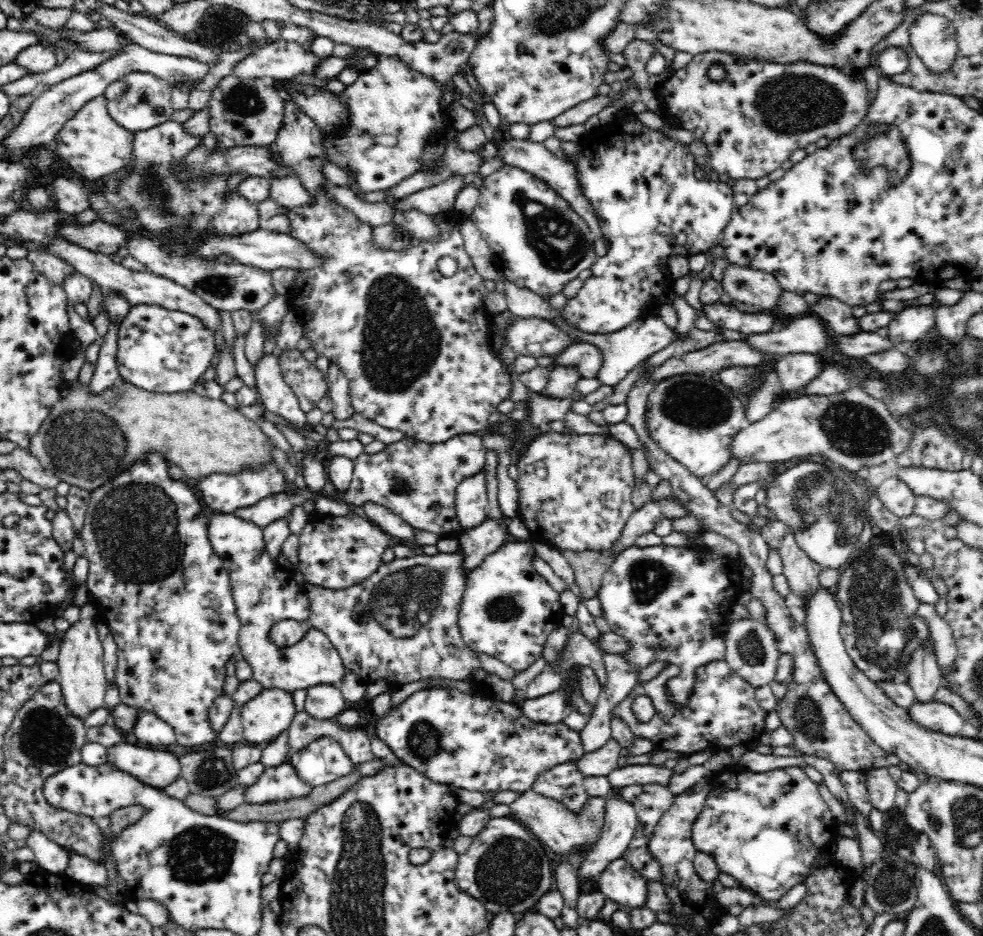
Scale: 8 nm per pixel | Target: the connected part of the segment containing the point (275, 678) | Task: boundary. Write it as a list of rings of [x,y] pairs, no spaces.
[[[216,514],[209,520],[208,536],[228,571],[233,599],[241,622],[238,642],[240,654],[252,667],[254,680],[263,688],[281,688],[294,692],[316,684],[338,686],[346,667],[340,653],[321,630],[310,627],[292,646],[280,648],[268,639],[269,630],[281,620],[308,621],[311,606],[308,595],[297,587],[292,570],[278,565],[266,550],[263,527],[230,514]]]

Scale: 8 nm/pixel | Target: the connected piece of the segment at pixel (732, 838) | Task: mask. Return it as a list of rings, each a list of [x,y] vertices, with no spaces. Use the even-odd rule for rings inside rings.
[[[790,766],[786,768],[776,768],[767,772],[753,772],[745,770],[742,774],[730,774],[730,776],[724,776],[722,780],[713,782],[714,788],[711,788],[711,792],[705,801],[705,806],[700,812],[700,815],[696,818],[693,828],[691,829],[691,839],[694,843],[694,848],[697,852],[702,852],[710,855],[716,866],[721,870],[735,878],[738,883],[738,887],[742,887],[747,892],[754,894],[760,902],[765,902],[766,905],[772,905],[779,902],[792,888],[805,883],[809,876],[818,868],[818,864],[815,864],[819,854],[830,846],[833,841],[836,841],[838,837],[836,834],[838,824],[836,823],[834,816],[832,816],[829,807],[820,795],[819,786],[814,784],[805,773],[802,767]]]

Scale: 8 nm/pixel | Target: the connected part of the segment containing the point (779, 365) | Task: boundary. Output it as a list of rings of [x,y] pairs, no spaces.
[[[791,353],[776,358],[775,372],[782,392],[791,397],[804,388],[821,370],[822,363],[817,354]]]

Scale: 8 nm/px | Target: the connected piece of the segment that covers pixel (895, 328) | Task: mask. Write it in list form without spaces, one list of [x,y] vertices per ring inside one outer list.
[[[928,305],[907,307],[896,313],[888,326],[889,338],[896,343],[926,339],[936,329],[935,311]]]

